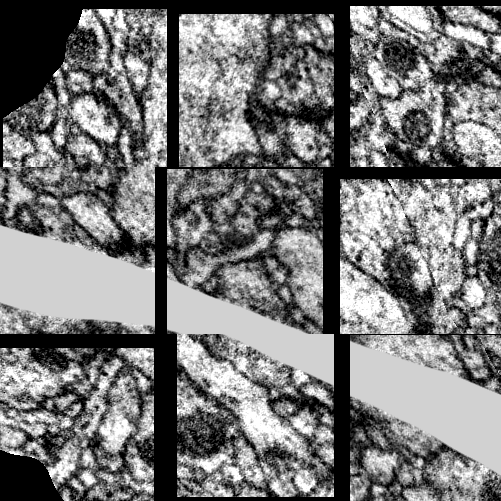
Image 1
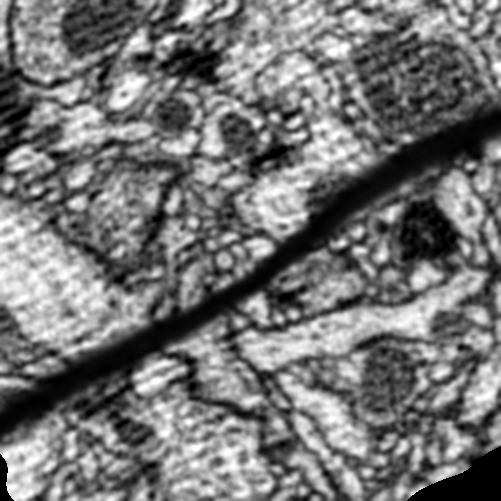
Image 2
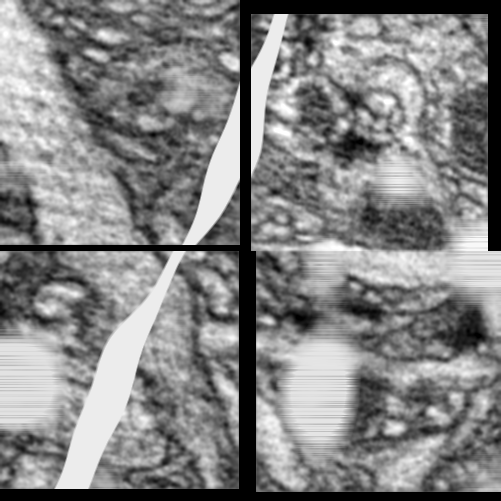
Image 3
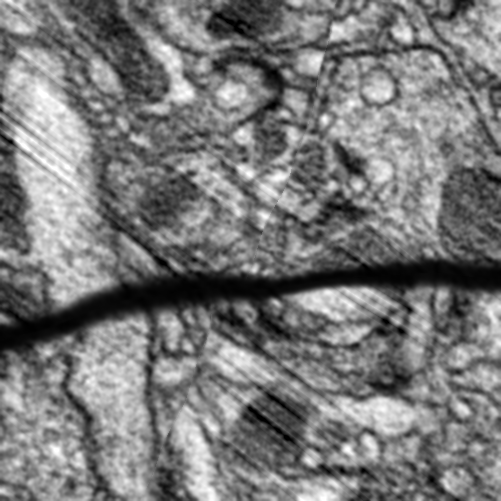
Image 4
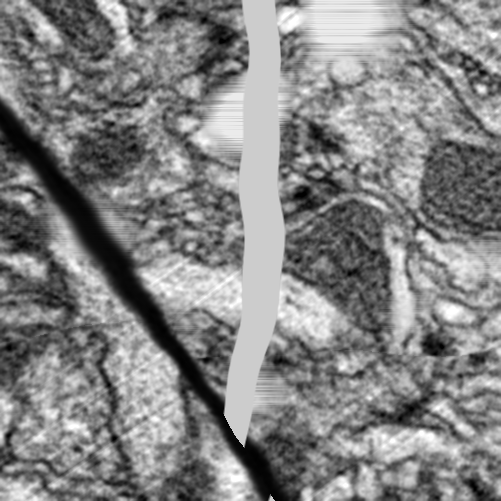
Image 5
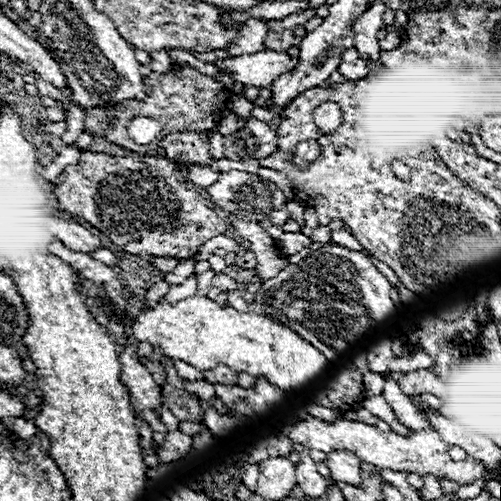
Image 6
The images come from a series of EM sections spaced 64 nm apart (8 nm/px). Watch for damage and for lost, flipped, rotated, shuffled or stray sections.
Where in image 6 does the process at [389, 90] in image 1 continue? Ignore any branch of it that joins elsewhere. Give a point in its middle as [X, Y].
[202, 176]

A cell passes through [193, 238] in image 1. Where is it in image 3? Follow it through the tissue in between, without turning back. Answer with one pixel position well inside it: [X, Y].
[173, 237]

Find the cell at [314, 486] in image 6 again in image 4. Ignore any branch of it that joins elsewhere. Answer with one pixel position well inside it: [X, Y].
[370, 447]

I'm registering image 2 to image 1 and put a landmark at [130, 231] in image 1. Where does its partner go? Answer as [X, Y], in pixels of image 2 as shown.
[193, 345]

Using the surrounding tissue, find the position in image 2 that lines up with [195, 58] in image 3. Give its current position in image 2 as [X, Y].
[144, 159]

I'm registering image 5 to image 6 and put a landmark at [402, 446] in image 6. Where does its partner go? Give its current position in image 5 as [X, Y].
[460, 442]

